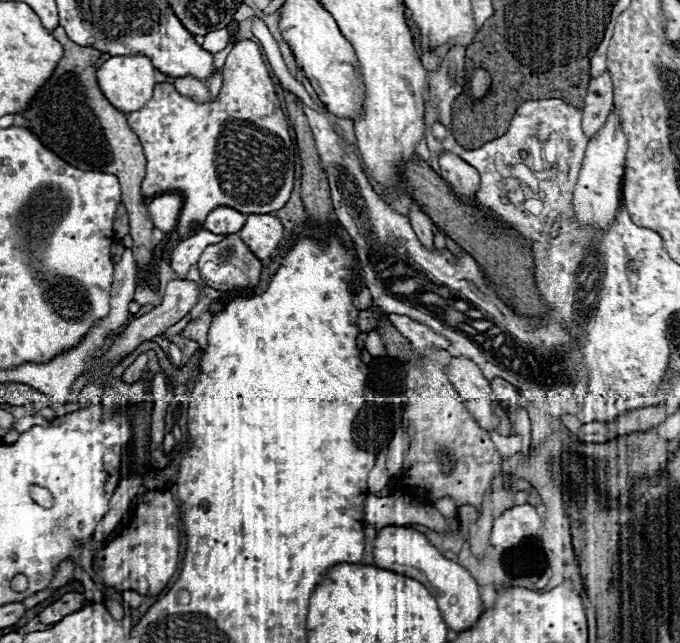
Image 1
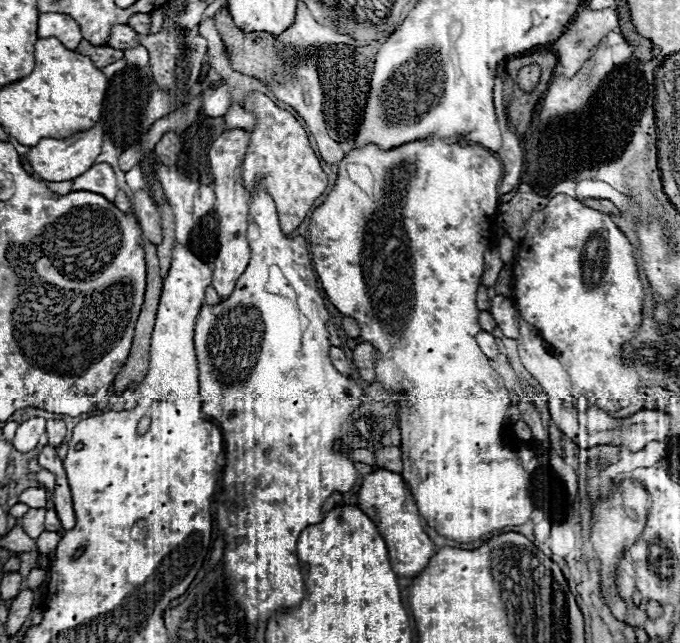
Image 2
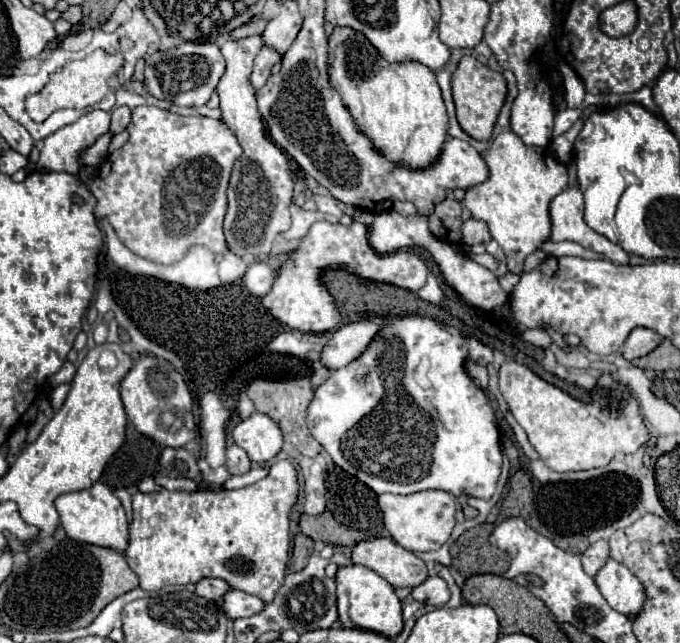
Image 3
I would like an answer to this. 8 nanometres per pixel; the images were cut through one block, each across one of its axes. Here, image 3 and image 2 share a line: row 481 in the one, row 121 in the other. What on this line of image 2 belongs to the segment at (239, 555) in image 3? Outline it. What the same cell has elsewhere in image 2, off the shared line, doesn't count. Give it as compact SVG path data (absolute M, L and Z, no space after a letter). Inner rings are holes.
M250 92L244 106L258 116L258 126L250 130L250 148L242 164L244 186L246 190L254 190L256 182L260 182L266 188L276 202L282 232L290 234L302 224L314 200L322 196L328 178L308 142L308 134L290 112L278 108L268 96L258 92Z

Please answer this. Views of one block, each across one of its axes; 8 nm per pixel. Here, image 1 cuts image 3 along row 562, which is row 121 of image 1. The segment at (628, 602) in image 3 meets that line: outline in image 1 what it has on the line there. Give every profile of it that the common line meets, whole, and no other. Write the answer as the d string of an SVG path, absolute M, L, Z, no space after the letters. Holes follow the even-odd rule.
M612 110L606 124L588 142L580 178L574 190L574 210L580 224L604 228L608 226L608 222L612 222L612 214L616 214L616 206L620 204L620 182L624 176L626 152L628 152L628 138L622 130L618 112Z

